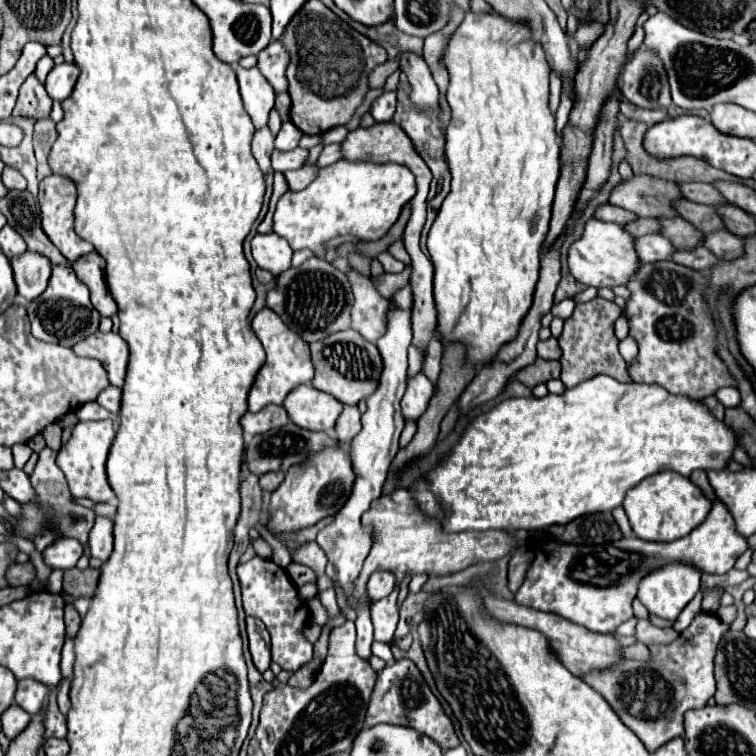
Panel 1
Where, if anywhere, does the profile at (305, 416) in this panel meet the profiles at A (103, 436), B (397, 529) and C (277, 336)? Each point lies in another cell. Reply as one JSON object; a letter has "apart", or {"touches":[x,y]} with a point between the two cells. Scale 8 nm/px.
{"A":"apart","B":"apart","C":{"touches":[294,388]}}

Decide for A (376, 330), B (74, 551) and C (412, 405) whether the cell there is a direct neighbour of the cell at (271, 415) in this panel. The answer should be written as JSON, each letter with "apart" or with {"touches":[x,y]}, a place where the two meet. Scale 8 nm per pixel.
{"A":"apart","B":"apart","C":"apart"}

